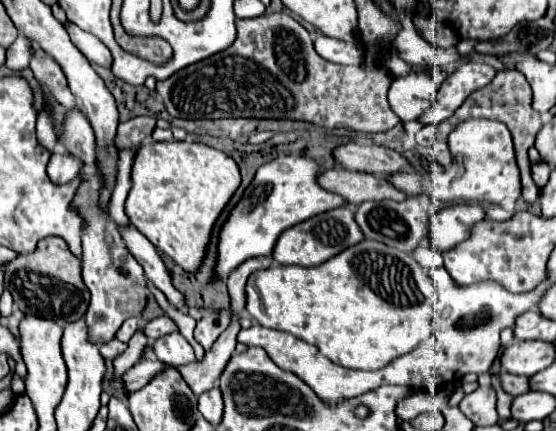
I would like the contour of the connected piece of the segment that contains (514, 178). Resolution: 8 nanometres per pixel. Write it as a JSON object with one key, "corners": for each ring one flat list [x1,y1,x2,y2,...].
{"corners":[[470,118,470,122,462,122,462,126,456,126,450,132,448,148,454,163,441,173,443,180,438,184,427,181,427,176,421,176,414,171,399,172,394,174,394,178,386,180,409,196,426,193,432,199,445,203,448,200,466,200,478,204,502,204,504,200,516,202,522,196,522,184,516,166,512,136,510,130,502,126,502,122]]}

